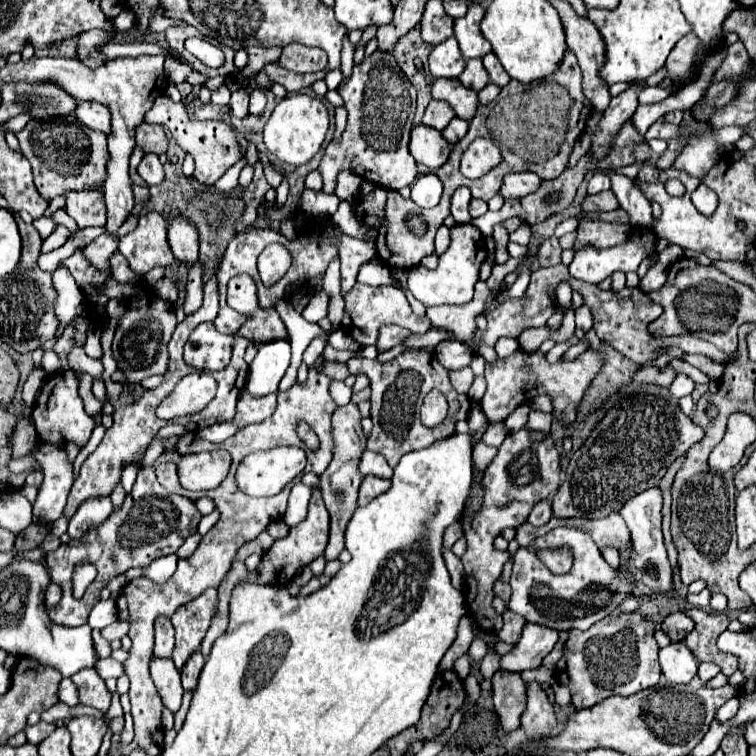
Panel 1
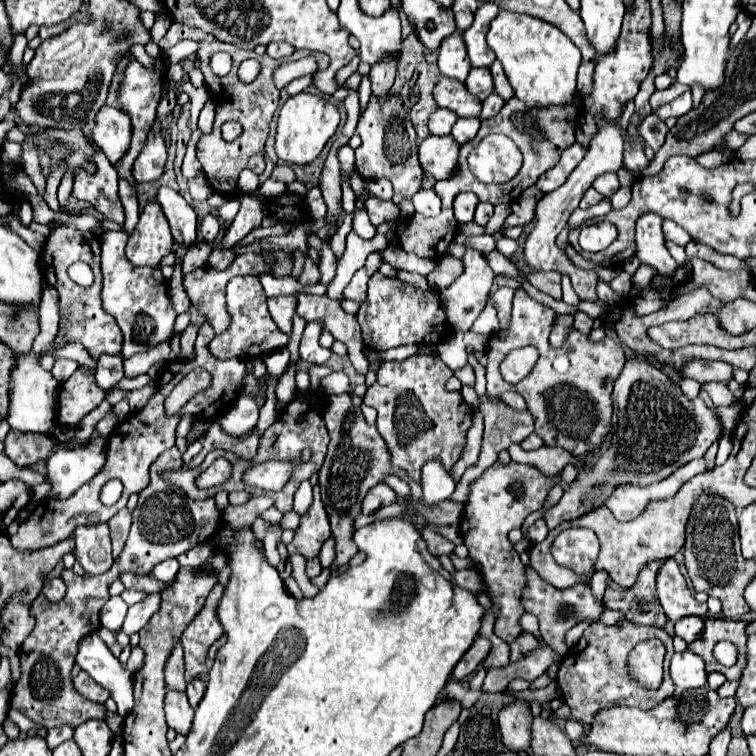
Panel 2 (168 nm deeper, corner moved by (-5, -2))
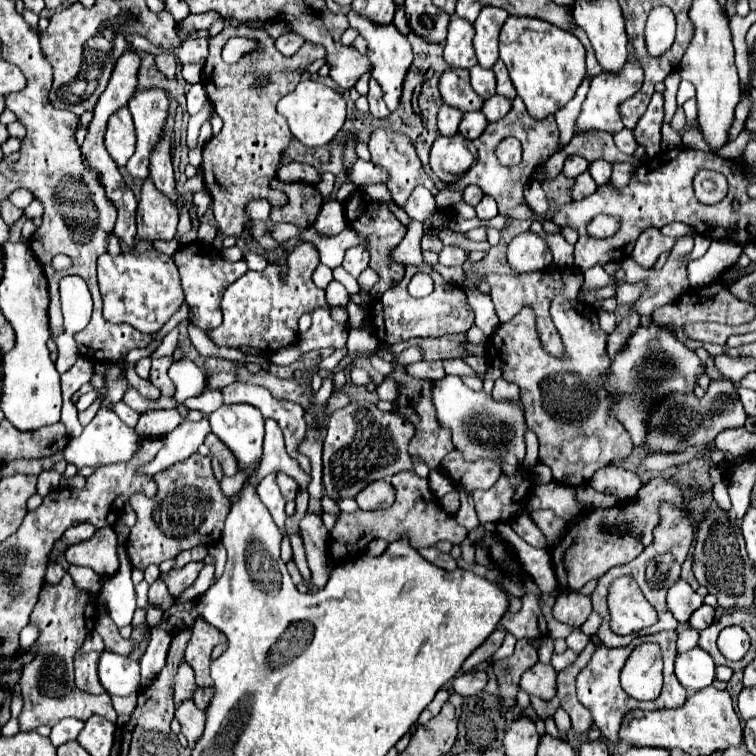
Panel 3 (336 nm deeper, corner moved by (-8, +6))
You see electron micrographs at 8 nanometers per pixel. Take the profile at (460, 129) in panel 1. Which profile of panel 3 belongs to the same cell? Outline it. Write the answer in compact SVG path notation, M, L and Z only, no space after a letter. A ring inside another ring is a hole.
M480 110L478 112L466 112L462 122L460 122L460 134L468 140L474 140L484 132L486 124L488 124L488 120Z

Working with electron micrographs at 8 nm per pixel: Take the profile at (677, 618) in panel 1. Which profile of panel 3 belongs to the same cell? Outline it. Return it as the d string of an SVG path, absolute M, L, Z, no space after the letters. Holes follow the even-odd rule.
M702 604L696 612L692 612L692 616L688 620L690 628L694 628L694 630L704 630L712 622L714 622L714 608L712 606L706 606L706 604Z

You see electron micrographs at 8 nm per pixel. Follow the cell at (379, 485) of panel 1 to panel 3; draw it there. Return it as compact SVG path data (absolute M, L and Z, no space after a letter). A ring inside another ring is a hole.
M378 480L374 484L368 484L358 496L356 502L362 510L378 510L388 508L396 500L396 488L388 480Z

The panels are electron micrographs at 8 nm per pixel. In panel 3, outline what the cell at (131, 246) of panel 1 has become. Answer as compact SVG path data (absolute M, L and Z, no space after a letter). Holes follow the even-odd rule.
M150 178L142 186L142 198L138 202L138 236L148 242L172 240L178 224L178 208L162 192L158 192Z

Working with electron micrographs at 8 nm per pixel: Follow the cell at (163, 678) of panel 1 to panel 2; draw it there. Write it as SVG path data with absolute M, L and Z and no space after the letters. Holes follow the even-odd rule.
M167 690L167 696L165 696L165 716L167 716L167 726L169 728L173 728L181 736L187 736L191 732L193 712L195 710L189 706L185 694Z

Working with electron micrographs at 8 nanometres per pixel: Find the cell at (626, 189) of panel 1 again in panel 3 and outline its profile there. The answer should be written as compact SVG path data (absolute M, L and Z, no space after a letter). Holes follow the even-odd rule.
M646 228L632 250L632 258L644 268L652 268L658 256L662 252L670 252L672 246L674 246L674 238L664 236L658 228Z

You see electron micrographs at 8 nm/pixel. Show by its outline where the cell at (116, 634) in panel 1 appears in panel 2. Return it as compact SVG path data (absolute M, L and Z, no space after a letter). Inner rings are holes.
M149 594L143 602L139 602L135 606L129 606L129 612L127 612L127 618L125 618L125 624L123 624L121 630L125 634L139 632L149 622L149 618L159 610L159 604L161 604L161 596L159 594Z

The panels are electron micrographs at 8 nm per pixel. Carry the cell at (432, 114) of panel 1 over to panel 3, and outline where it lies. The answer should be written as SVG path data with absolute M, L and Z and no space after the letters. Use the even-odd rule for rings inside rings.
M442 104L438 112L438 130L442 136L454 136L458 132L458 124L462 120L462 112L458 108Z

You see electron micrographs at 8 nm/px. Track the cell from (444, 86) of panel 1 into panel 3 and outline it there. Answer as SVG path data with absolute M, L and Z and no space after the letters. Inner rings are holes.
M448 68L440 76L440 94L444 104L460 108L462 112L480 110L484 100L470 88L468 70L462 68Z

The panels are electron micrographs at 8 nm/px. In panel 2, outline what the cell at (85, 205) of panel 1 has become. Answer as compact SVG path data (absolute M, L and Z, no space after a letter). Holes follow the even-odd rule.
M99 150L91 156L91 162L97 166L97 172L89 174L87 170L79 170L75 174L73 196L91 202L95 210L101 210L117 224L123 224L125 212L117 194L117 170L111 168L111 162Z

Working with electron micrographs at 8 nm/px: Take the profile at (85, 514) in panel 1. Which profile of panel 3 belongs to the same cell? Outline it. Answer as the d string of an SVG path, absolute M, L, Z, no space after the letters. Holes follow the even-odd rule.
M100 528L90 540L84 540L66 550L66 560L70 564L88 566L96 574L112 576L118 572L118 554L116 554L116 534L112 528Z

